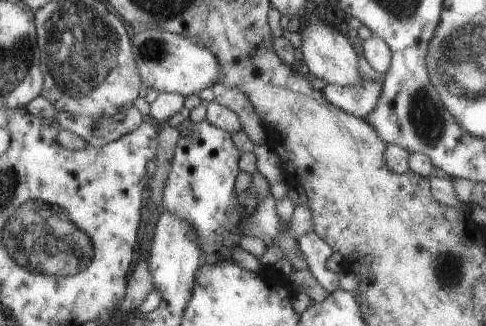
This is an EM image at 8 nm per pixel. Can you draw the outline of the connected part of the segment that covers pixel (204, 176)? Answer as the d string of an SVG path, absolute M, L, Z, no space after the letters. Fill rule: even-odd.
M204 120L194 124L191 135L179 138L168 169L159 210L171 212L192 225L202 254L207 256L206 264L209 265L223 260L233 261L231 248L239 246L231 241L231 237L236 241L237 235L241 235L237 226L249 218L245 208L237 203L234 190L235 177L240 172L241 156L229 132Z

